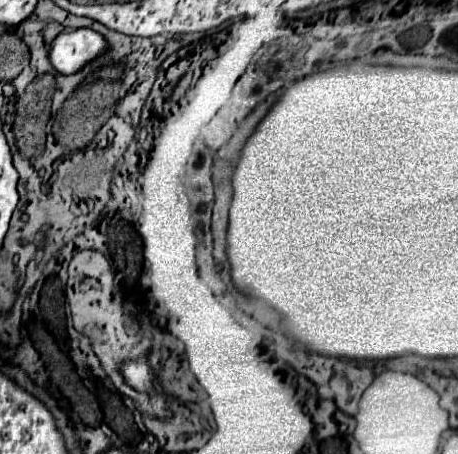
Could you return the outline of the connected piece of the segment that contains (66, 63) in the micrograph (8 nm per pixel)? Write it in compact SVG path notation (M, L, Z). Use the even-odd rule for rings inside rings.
M75 28L53 38L49 48L49 62L59 74L71 76L103 56L107 50L107 40L99 32L91 28Z

